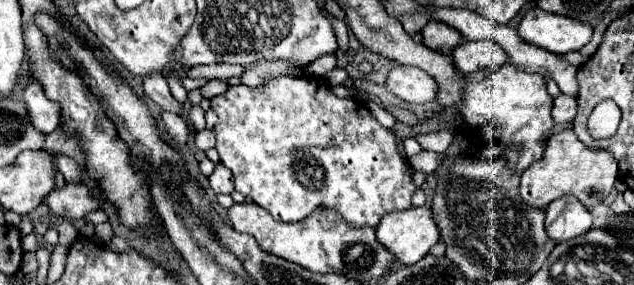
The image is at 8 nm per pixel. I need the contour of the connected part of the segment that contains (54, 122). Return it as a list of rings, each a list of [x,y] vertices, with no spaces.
[[[37,82],[27,84],[23,90],[23,102],[31,124],[39,128],[39,132],[49,134],[59,128],[59,106],[45,98],[43,88]]]

